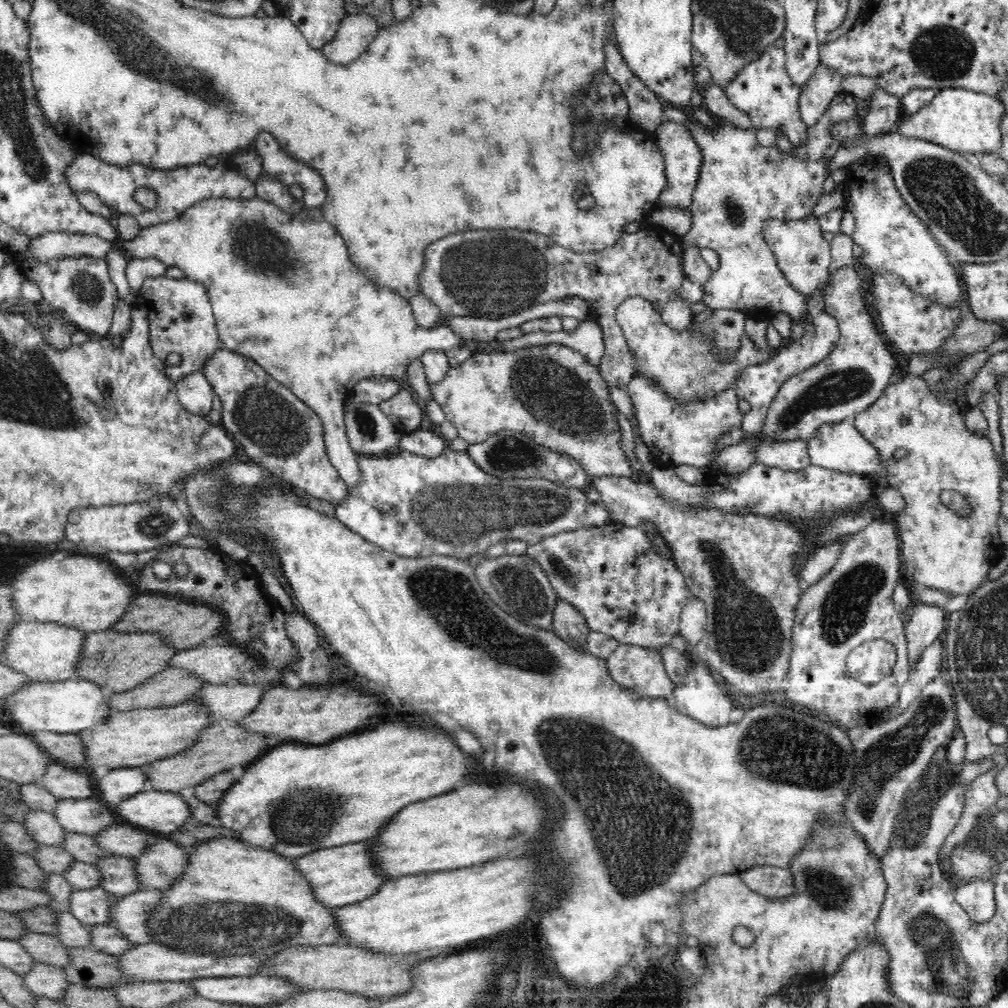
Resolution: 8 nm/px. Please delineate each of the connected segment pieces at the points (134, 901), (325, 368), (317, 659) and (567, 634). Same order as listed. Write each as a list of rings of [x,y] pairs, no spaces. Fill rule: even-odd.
[[[140,889],[120,897],[110,908],[110,921],[130,942],[140,944],[153,942],[157,935],[150,932],[148,918],[160,906],[161,891],[158,889]]]
[[[226,196],[199,200],[198,202],[195,202],[194,205],[190,206],[190,208],[183,210],[183,213],[180,213],[179,217],[170,219],[163,223],[141,228],[132,240],[122,241],[122,238],[119,238],[115,242],[108,242],[102,240],[102,238],[96,235],[56,231],[41,234],[40,236],[30,239],[29,242],[29,256],[31,256],[36,262],[48,262],[48,260],[54,260],[54,258],[70,258],[72,256],[84,254],[96,258],[104,258],[106,253],[109,253],[110,249],[116,249],[116,251],[121,250],[120,253],[126,258],[136,257],[158,259],[167,267],[181,268],[187,279],[202,283],[202,285],[206,287],[206,291],[208,291],[208,296],[213,308],[213,315],[217,322],[218,336],[220,337],[221,344],[224,345],[224,349],[237,352],[238,354],[244,355],[246,358],[251,358],[256,364],[260,364],[260,367],[262,367],[267,374],[272,375],[279,384],[288,388],[298,399],[300,399],[300,401],[308,405],[320,417],[320,421],[322,421],[322,425],[324,425],[324,440],[329,461],[349,488],[360,484],[360,465],[358,465],[358,457],[356,457],[356,453],[352,450],[348,436],[346,435],[343,405],[345,404],[345,400],[353,395],[354,388],[356,384],[358,384],[358,381],[363,380],[364,378],[394,378],[401,385],[404,385],[409,364],[416,359],[421,359],[424,352],[428,352],[428,350],[435,350],[436,352],[443,350],[446,352],[446,350],[450,350],[458,345],[466,345],[472,352],[475,352],[478,347],[480,347],[480,349],[492,347],[492,349],[500,349],[501,352],[504,352],[528,348],[529,346],[559,344],[562,346],[570,346],[574,348],[574,350],[581,352],[588,360],[588,363],[596,367],[602,362],[602,355],[604,354],[604,335],[601,326],[596,320],[582,321],[577,326],[577,329],[574,329],[572,332],[566,332],[564,329],[551,333],[536,331],[520,336],[520,338],[516,338],[516,340],[504,340],[504,342],[500,342],[499,340],[491,342],[484,342],[483,340],[463,340],[463,338],[454,334],[454,332],[452,332],[447,326],[434,326],[431,329],[420,328],[414,318],[413,310],[408,300],[402,298],[398,293],[394,293],[394,291],[388,287],[376,285],[376,283],[374,283],[364,271],[360,271],[360,267],[358,267],[356,263],[352,263],[350,260],[350,253],[348,253],[348,246],[346,246],[346,243],[344,242],[344,237],[324,218],[324,213],[322,213],[321,207],[305,206],[300,212],[290,214],[284,212],[284,210],[280,209],[280,207],[276,206],[274,203],[262,200],[258,196],[249,199],[233,199]]]
[[[298,612],[285,613],[288,637],[298,649],[298,658],[288,671],[293,671],[307,685],[334,684],[328,655],[318,640],[317,626]]]
[[[561,599],[554,609],[550,630],[574,649],[581,649],[585,645],[590,632],[584,615],[575,606]]]

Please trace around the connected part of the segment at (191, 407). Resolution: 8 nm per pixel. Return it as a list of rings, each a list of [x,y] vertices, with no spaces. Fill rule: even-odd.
[[[201,371],[192,372],[175,382],[178,401],[184,410],[207,416],[212,410],[214,392],[211,383]]]

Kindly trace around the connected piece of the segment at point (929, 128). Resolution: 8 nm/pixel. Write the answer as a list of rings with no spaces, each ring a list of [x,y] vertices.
[[[948,87],[939,90],[928,106],[911,114],[902,124],[897,126],[897,129],[892,131],[897,131],[898,134],[903,134],[906,138],[922,138],[928,142],[934,142],[944,148],[963,154],[997,152],[1001,147],[1001,130],[999,126],[1004,113],[1006,113],[1005,106],[997,97],[973,90],[962,89],[961,87]]]

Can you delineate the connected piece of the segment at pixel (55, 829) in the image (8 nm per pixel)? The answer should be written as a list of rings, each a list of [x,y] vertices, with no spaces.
[[[32,809],[25,814],[23,827],[32,840],[40,845],[52,846],[64,844],[66,840],[63,826],[59,825],[56,817],[50,812]]]

